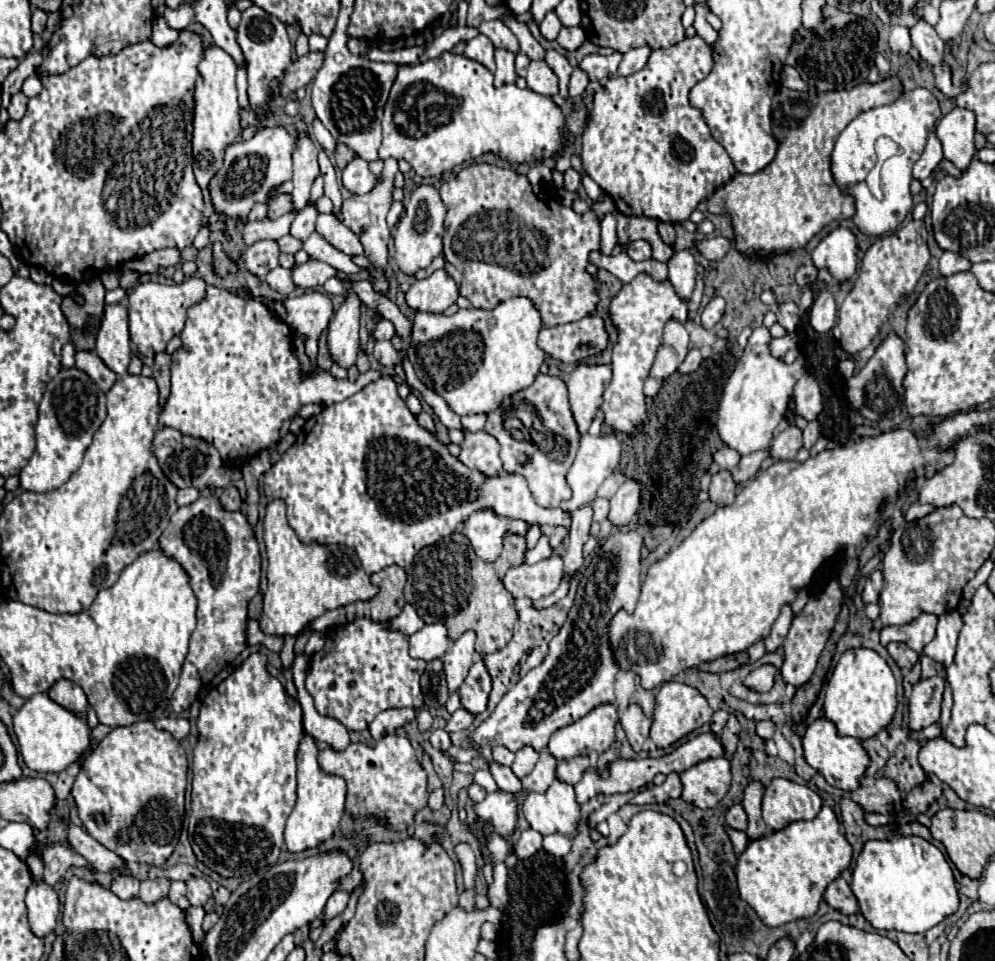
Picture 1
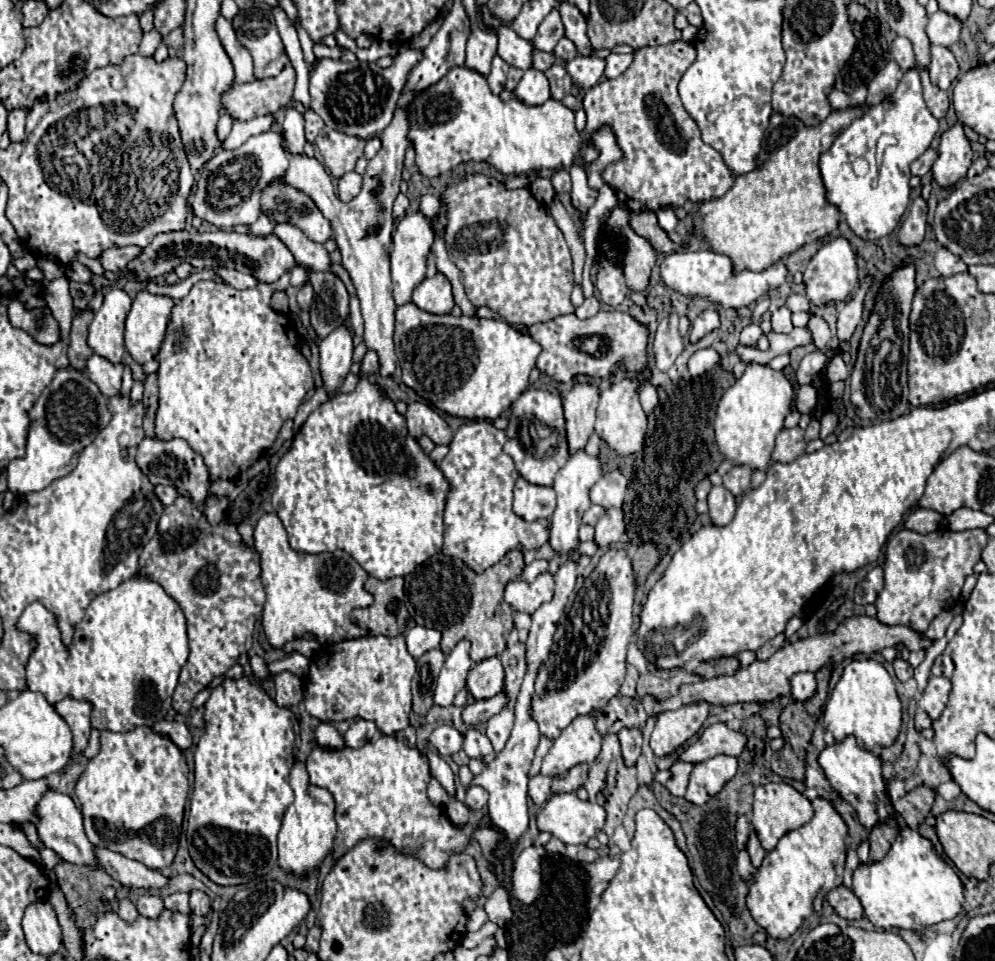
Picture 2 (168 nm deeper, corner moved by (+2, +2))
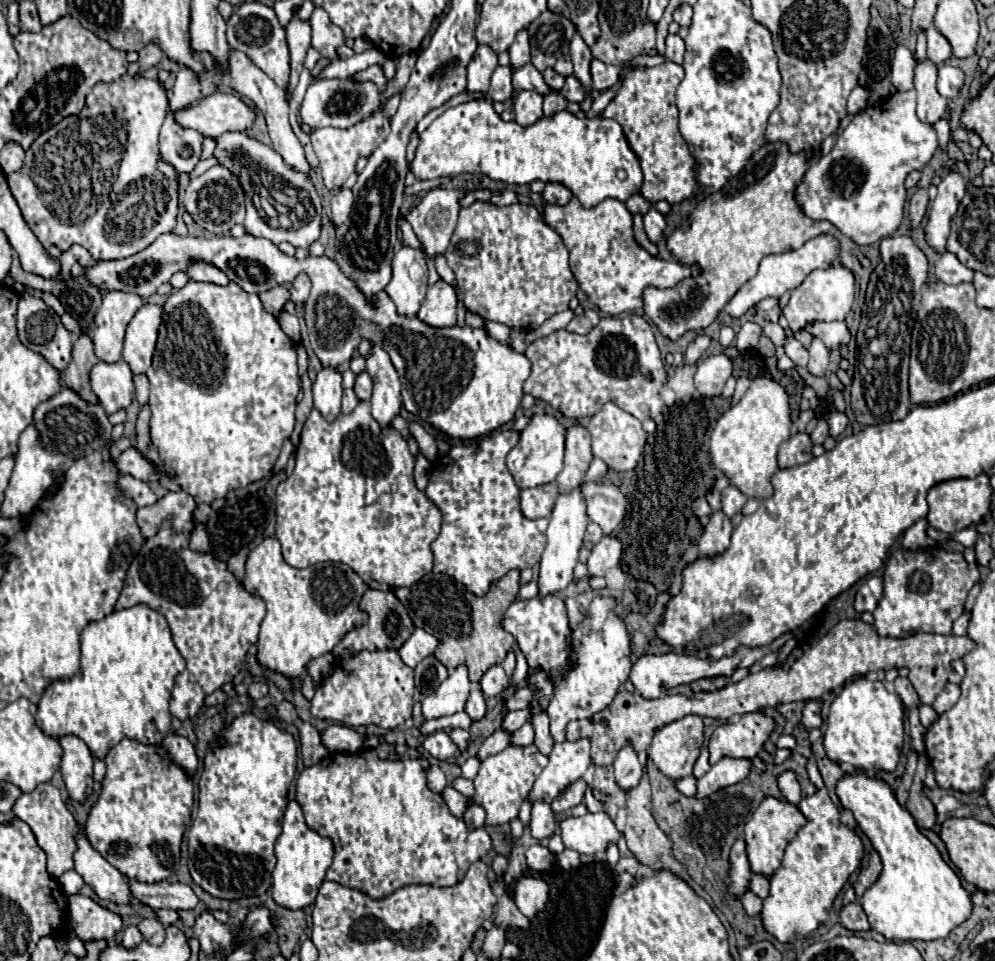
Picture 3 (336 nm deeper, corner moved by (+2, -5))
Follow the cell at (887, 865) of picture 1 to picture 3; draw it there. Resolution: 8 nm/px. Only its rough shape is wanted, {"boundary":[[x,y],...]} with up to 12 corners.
{"boundary":[[886,781],[836,795],[882,857],[860,899],[888,941],[944,939],[968,891]]}

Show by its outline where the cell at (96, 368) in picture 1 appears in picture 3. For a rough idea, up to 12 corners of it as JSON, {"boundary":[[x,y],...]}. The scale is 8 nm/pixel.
{"boundary":[[126,361],[90,371],[100,405],[114,413],[134,397]]}

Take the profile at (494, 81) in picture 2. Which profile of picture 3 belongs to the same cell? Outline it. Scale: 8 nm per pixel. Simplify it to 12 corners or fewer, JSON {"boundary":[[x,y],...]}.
{"boundary":[[496,67],[488,97],[506,101],[512,93],[510,67]]}

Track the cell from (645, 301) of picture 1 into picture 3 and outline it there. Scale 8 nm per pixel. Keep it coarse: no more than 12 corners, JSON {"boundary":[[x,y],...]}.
{"boundary":[[606,403],[588,421],[592,453],[614,471],[638,465],[640,419]]}

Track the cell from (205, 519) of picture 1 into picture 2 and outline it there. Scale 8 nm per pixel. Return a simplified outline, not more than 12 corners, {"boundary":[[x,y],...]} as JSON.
{"boundary":[[190,496],[164,508],[138,576],[186,616],[178,714],[252,648],[258,552]]}

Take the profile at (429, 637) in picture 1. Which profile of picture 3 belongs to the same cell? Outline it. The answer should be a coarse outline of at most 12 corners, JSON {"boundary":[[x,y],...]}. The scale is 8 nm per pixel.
{"boundary":[[416,629],[400,647],[408,667],[416,667],[432,655],[438,639],[424,629]]}

